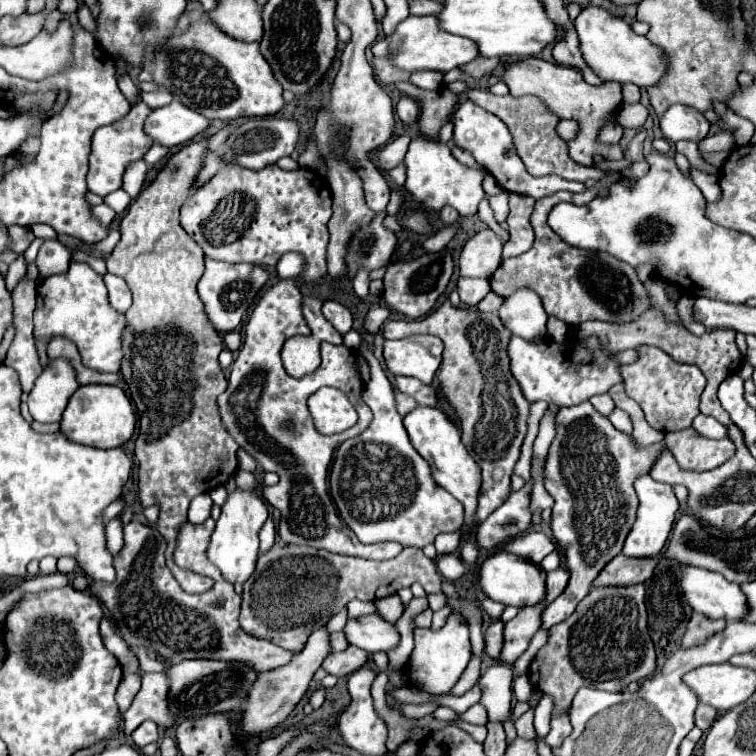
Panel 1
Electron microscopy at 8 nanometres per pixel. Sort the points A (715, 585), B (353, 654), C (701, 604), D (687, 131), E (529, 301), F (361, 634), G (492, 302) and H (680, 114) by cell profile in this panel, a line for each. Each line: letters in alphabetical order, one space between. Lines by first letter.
A C
B
D H
E
F
G

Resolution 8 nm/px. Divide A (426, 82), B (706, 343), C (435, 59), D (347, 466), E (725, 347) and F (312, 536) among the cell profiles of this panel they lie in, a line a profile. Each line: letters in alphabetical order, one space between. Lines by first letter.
A
B E
C
D
F

